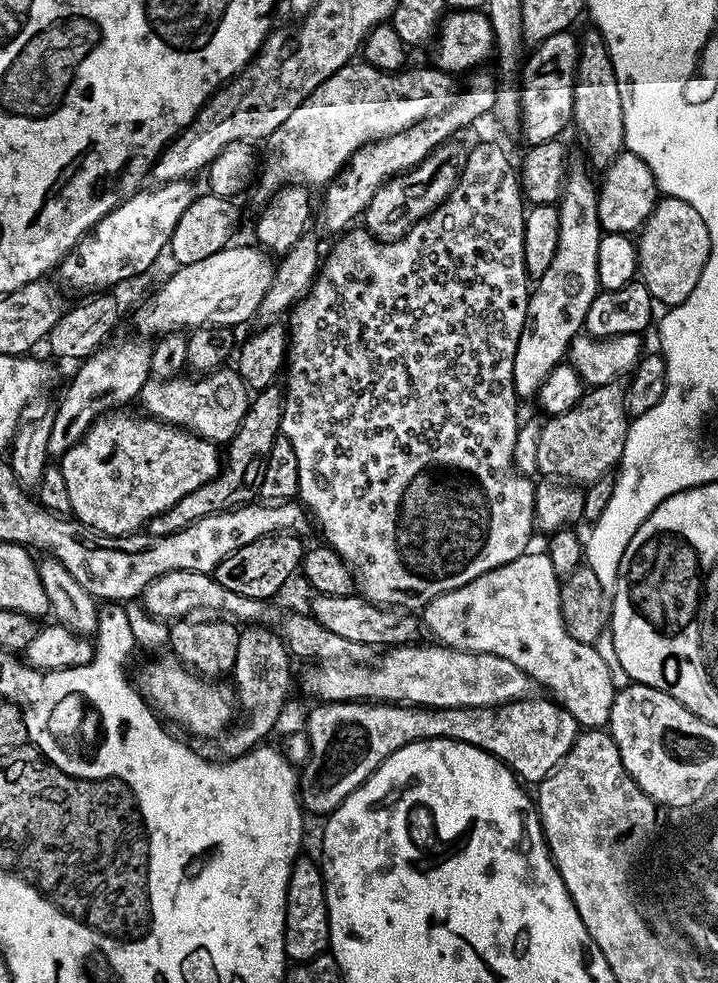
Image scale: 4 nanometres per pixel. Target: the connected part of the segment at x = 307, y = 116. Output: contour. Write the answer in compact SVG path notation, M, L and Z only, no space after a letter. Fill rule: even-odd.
M349 62L344 68L339 68L330 78L326 78L326 82L322 82L322 86L313 90L304 99L302 106L298 106L298 110L294 110L294 114L290 114L290 118L286 118L286 122L282 122L282 126L278 126L278 130L274 130L274 134L268 136L266 141L268 157L262 160L262 167L258 172L260 185L256 184L254 191L264 196L263 198L268 198L273 192L279 192L280 189L290 184L327 185L336 180L341 168L365 144L396 138L399 132L404 132L407 128L408 131L415 129L416 125L428 116L438 115L452 104L453 77L449 73L442 72L435 66L416 68L413 72L408 71L401 70L395 74L379 72L377 68L369 64Z

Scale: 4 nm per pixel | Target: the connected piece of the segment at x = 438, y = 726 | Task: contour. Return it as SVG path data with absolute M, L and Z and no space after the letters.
M512 700L495 708L421 708L383 702L320 702L308 716L312 755L298 776L300 803L308 814L330 814L390 754L419 740L461 740L504 761L521 781L539 785L574 746L578 725L555 700Z

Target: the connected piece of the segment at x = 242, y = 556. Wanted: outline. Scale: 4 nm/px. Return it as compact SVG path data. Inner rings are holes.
M274 532L234 550L230 558L222 558L214 573L218 586L226 586L230 594L242 594L242 598L271 601L284 588L292 575L301 571L306 544L299 535L290 532Z

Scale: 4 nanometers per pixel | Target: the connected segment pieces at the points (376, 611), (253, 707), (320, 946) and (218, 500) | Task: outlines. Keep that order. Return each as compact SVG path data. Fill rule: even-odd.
M359 594L346 596L322 596L313 595L310 614L326 630L333 634L339 634L342 638L350 638L350 642L362 642L371 644L376 650L391 650L397 646L407 645L409 642L416 642L422 636L422 624L415 615L399 608L382 608L379 604L371 604ZM417 639L417 640L416 640Z
M248 626L238 638L238 658L230 673L234 685L234 700L244 711L244 721L233 723L218 737L221 757L231 758L251 752L263 745L272 732L272 727L280 720L280 711L288 700L288 687L292 684L292 668L288 665L290 653L283 640L271 627ZM236 683L236 684L235 684Z
M299 855L292 862L284 903L284 954L289 961L303 962L325 955L330 945L330 922L321 865L311 856Z
M273 386L257 391L251 397L248 412L240 423L240 429L226 445L226 459L220 473L210 482L198 486L198 490L186 494L186 498L178 498L178 502L174 502L174 506L170 506L162 514L151 516L146 525L147 535L174 534L198 522L198 518L228 512L241 504L253 503L260 495L262 474L266 474L266 458L270 458L270 446L274 446L277 436L281 435L280 423L283 413L284 393L279 387Z

